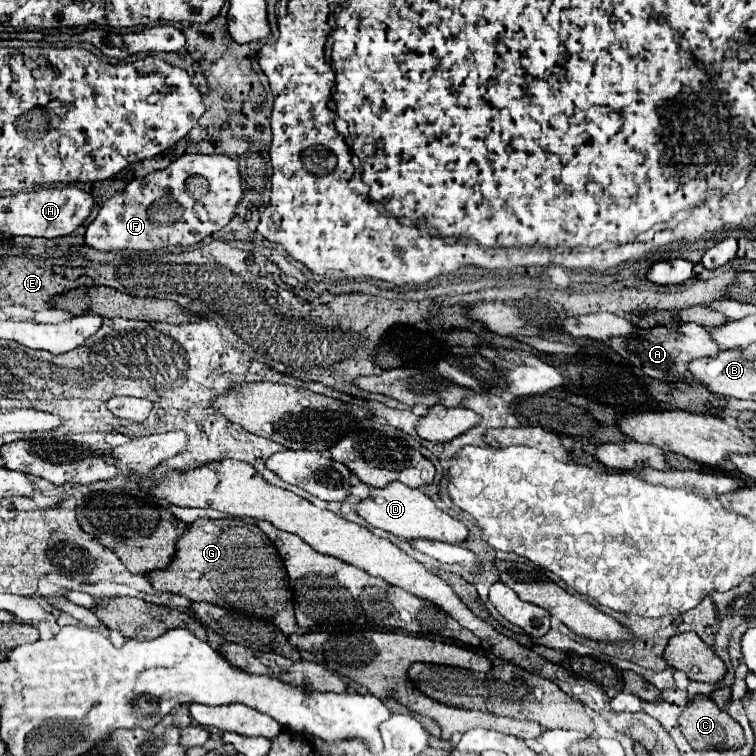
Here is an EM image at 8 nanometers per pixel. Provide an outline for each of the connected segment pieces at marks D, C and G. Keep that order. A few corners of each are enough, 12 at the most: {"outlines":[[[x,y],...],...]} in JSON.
{"outlines":[[[402,482],[372,488],[358,514],[404,540],[462,544],[464,522]],[[708,696],[688,702],[680,730],[696,750],[736,750],[742,726]],[[196,520],[160,592],[294,618],[282,558],[252,520]]]}

